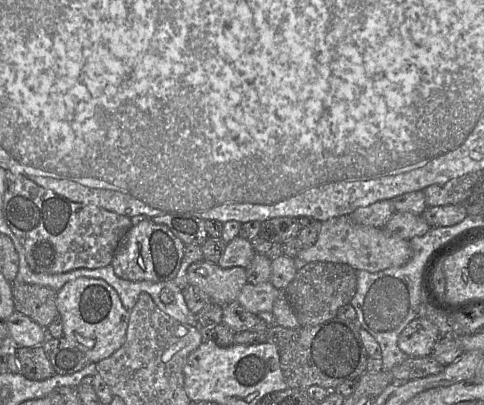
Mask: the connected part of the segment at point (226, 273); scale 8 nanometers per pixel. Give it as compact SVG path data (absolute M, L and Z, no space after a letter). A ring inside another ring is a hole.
M205 260L191 264L187 269L189 285L197 286L204 291L211 302L226 306L237 300L247 283L245 268L221 268Z

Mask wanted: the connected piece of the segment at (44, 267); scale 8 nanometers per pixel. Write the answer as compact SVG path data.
M6 171L3 214L24 250L30 269L44 274L108 266L133 226L131 219L125 215L92 204L72 202L10 171Z

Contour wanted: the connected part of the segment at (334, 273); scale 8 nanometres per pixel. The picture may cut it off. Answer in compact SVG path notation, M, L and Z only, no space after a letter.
M311 262L297 273L283 293L301 327L316 326L337 316L339 308L349 304L357 290L357 272L342 263Z

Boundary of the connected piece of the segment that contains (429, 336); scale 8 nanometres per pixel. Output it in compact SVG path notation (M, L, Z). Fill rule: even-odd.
M415 318L401 332L398 347L409 358L430 356L439 340L437 327L427 319Z

